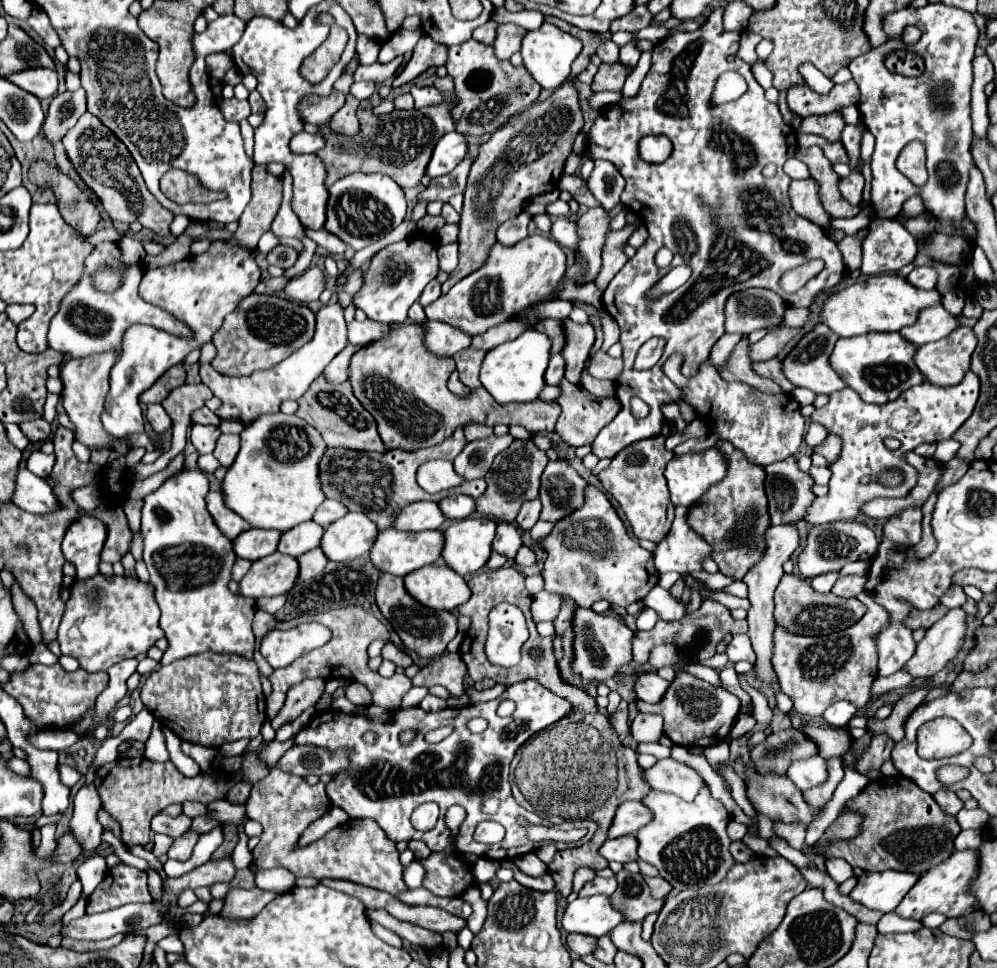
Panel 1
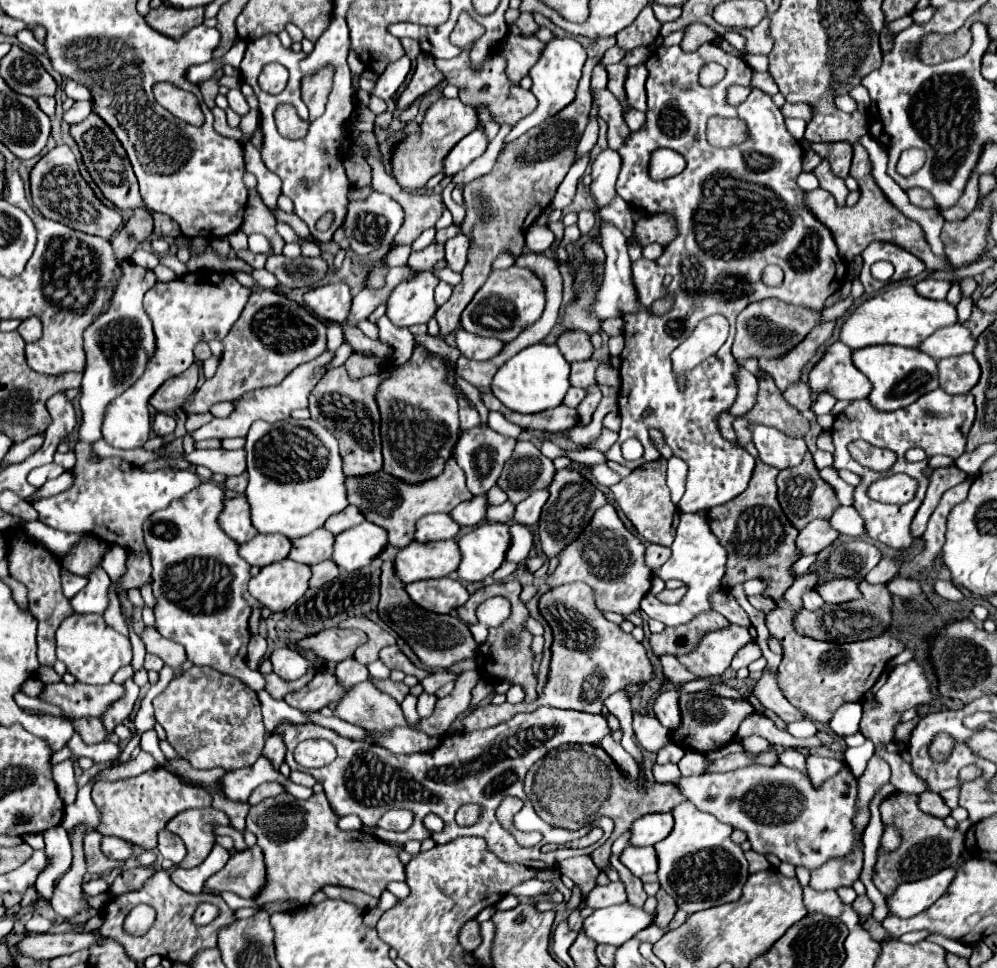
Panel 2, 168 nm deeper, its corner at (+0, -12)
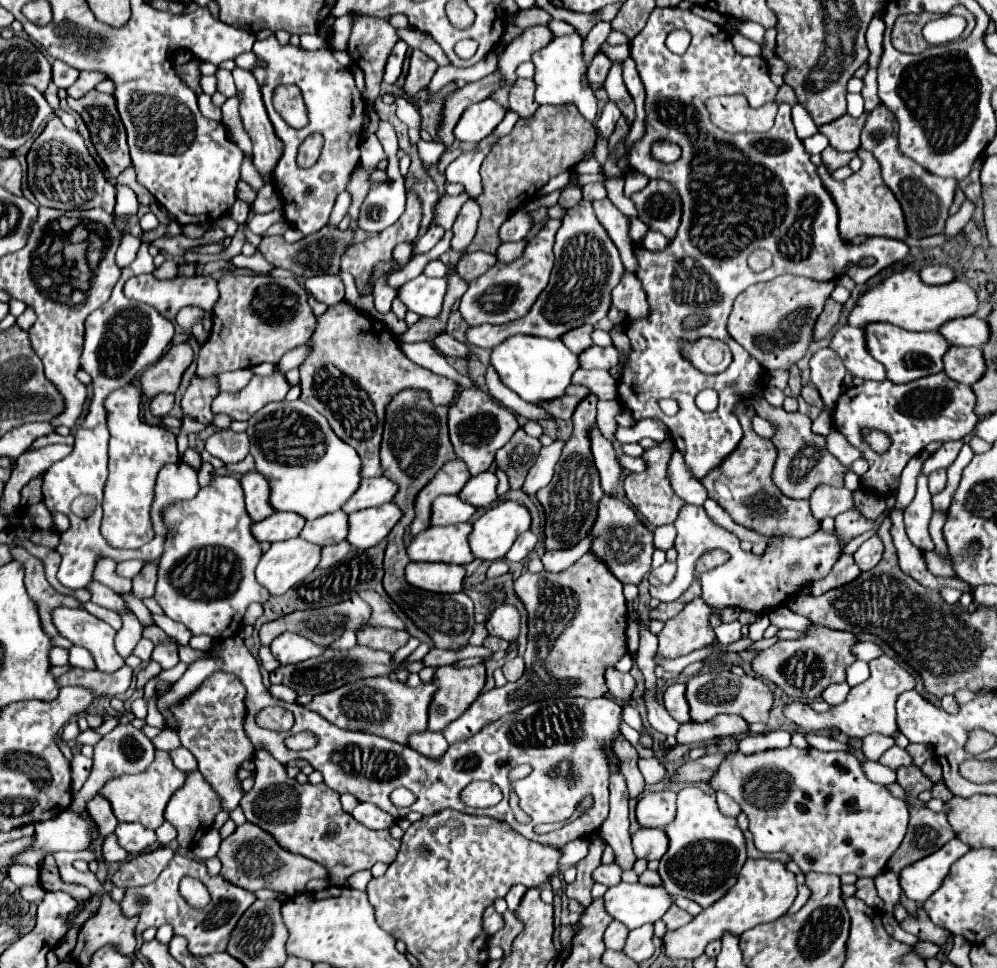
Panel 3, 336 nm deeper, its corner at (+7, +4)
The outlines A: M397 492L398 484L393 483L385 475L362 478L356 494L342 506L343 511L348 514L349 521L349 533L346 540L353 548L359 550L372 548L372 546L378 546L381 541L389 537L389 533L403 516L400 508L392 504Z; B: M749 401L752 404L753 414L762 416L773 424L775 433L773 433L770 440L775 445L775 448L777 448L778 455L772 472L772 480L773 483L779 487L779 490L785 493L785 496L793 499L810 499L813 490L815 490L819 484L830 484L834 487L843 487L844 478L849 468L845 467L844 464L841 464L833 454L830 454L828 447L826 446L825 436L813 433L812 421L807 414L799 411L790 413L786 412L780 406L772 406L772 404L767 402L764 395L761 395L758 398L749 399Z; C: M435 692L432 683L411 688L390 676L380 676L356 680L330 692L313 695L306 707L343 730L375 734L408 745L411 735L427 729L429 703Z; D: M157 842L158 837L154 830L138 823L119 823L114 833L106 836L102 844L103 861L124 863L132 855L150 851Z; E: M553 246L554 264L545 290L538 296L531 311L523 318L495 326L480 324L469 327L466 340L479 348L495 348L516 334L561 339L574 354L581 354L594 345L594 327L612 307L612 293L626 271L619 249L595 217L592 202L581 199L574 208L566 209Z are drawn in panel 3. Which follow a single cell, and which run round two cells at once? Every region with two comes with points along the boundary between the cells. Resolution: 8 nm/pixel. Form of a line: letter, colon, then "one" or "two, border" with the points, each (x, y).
A: two, border (391, 503), (365, 507), (348, 514)
B: one
C: one
D: two, border (114, 833), (118, 843), (131, 855)
E: two, border (593, 325), (588, 323), (581, 324), (570, 329), (560, 338)

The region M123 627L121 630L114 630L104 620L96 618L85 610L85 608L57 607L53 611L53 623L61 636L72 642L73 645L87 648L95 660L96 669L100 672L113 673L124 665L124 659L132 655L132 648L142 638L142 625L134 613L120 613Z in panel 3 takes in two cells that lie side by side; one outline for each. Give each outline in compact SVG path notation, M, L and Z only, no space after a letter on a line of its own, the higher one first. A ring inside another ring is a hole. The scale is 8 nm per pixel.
M57 607L53 623L61 636L91 652L100 672L113 673L124 665L114 646L116 630L85 608Z
M120 613L123 627L116 632L114 646L122 659L132 655L132 648L142 638L142 625L135 617L134 613Z

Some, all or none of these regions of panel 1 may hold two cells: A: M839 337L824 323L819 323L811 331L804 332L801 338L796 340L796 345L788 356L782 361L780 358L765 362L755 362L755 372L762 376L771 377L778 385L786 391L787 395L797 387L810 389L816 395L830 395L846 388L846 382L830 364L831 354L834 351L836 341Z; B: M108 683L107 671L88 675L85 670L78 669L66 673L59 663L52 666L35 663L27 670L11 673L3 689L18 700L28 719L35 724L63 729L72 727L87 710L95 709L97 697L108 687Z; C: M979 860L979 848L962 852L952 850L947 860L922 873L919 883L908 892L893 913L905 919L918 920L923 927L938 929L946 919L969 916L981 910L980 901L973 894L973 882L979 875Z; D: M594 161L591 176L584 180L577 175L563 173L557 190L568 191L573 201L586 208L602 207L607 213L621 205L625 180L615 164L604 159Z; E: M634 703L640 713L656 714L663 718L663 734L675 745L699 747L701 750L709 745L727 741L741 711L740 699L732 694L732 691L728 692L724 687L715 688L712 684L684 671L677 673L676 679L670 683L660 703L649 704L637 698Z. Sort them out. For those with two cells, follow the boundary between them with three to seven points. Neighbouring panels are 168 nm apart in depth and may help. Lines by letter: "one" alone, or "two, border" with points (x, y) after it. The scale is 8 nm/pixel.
A: two, border (783, 361), (783, 373), (797, 386)
B: one
C: two, border (947, 918), (942, 913), (930, 912), (920, 920)
D: two, border (585, 180), (587, 189), (599, 206)
E: one

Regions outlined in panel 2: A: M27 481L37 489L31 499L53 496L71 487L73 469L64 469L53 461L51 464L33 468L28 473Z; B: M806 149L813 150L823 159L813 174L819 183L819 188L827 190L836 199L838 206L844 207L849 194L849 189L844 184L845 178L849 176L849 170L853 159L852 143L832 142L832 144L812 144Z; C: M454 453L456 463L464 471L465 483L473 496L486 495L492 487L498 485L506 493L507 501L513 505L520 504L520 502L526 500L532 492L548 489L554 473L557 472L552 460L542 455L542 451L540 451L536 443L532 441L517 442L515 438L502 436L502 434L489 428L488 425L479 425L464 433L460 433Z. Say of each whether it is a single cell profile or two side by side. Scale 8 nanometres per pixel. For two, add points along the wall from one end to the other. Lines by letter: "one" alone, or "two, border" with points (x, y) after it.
A: two, border (65, 469), (60, 475), (48, 479), (37, 489)
B: two, border (823, 159), (829, 164), (831, 171), (843, 179)
C: two, border (517, 442), (509, 458), (503, 464), (495, 482), (496, 484)

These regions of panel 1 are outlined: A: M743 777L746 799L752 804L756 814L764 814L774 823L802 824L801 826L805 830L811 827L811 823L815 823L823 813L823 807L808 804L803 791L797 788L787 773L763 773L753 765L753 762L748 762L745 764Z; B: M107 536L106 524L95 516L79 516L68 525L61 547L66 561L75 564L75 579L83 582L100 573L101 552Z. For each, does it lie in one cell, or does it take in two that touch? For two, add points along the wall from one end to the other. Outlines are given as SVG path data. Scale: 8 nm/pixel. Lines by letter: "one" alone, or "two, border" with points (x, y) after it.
A: one
B: one

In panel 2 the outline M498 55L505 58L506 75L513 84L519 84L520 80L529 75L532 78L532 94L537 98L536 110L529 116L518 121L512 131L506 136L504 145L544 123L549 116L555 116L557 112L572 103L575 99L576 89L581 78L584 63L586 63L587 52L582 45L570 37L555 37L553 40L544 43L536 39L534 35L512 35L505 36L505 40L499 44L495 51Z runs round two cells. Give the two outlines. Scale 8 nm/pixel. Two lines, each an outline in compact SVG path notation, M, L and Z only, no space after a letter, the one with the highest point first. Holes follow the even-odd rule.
M512 35L505 36L505 40L499 44L495 51L505 58L506 75L513 84L519 84L520 80L529 75L529 70L540 59L540 54L544 51L545 43L536 39L534 35Z
M555 37L545 43L544 51L540 54L540 59L529 70L529 77L532 78L532 94L537 98L536 110L529 116L518 121L512 131L506 136L504 145L544 123L549 116L555 116L557 112L572 103L575 99L576 89L581 78L584 63L586 63L587 52L582 45L570 37Z

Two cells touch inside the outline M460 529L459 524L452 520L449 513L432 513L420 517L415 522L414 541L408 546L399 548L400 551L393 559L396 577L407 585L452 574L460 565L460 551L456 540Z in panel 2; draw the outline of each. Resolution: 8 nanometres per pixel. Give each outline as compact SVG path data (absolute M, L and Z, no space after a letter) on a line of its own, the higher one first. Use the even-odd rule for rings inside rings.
M449 513L425 514L415 522L413 537L421 543L456 539L460 529Z
M456 539L424 543L413 541L399 549L393 564L396 577L404 585L449 576L460 565Z

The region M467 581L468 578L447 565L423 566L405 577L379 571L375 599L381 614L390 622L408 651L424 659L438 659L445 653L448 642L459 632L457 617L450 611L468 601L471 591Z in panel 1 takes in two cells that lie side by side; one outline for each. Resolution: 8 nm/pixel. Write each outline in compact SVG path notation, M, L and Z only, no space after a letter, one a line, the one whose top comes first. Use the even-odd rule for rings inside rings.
M447 565L423 566L403 579L410 596L434 610L457 609L471 595L468 578L462 577Z
M379 571L375 593L378 609L384 618L390 622L396 634L400 636L404 647L415 652L424 659L438 659L445 653L448 642L459 632L457 617L448 610L434 610L423 606L415 597L410 596L401 576Z

